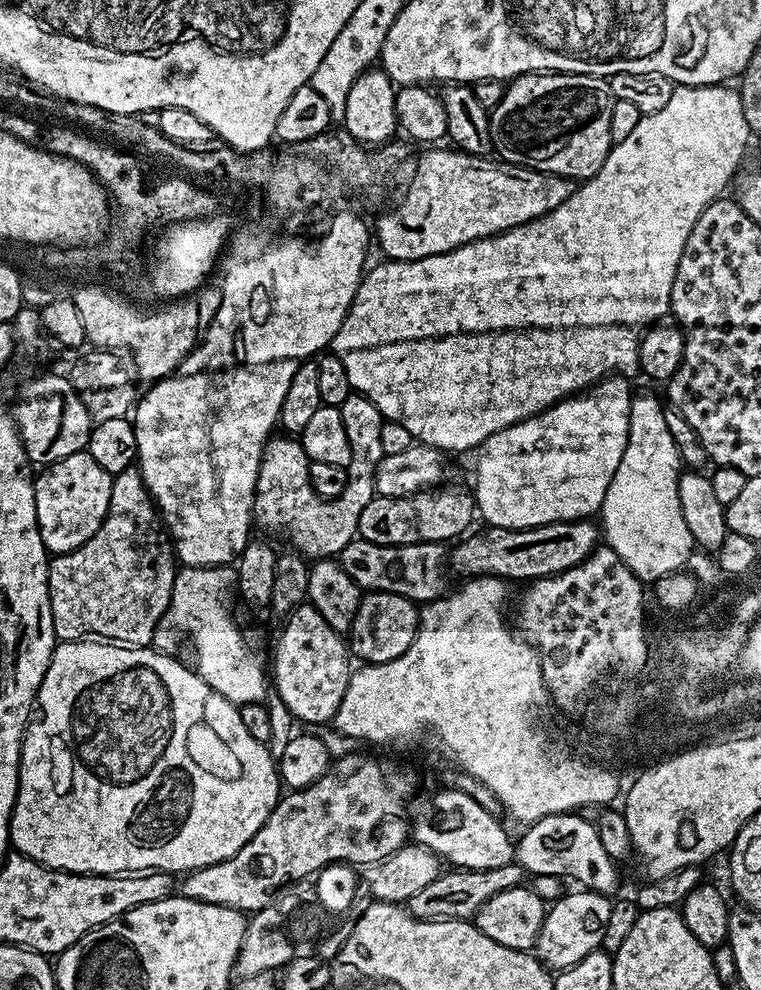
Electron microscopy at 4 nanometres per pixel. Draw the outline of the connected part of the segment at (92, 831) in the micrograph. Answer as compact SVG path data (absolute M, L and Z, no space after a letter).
M96 638L60 642L52 649L50 666L34 701L38 715L29 719L20 747L20 785L16 791L16 805L10 825L10 844L19 855L29 856L31 860L36 860L46 868L54 868L57 872L115 876L155 870L187 874L238 854L238 850L242 850L242 846L254 838L282 795L277 761L268 753L267 743L263 739L259 740L248 729L247 722L240 717L241 709L222 694L216 693L197 671L189 665L188 669L176 658L152 646L129 648L115 642L101 642Z

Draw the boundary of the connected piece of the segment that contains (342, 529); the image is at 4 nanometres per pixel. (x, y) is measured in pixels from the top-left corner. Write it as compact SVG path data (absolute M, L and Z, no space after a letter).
M353 394L340 404L339 410L352 451L346 490L342 490L340 496L325 500L312 489L306 450L299 439L288 434L276 434L269 439L256 483L256 501L252 507L255 527L264 532L281 532L300 556L312 562L339 557L343 548L357 539L358 518L376 495L376 471L385 456L382 450L385 418L378 406L374 406L370 398Z

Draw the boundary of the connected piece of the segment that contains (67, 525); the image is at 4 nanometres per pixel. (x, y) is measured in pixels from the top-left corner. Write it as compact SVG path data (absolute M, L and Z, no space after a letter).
M87 451L70 454L70 458L62 458L58 462L47 465L44 472L35 477L34 506L36 507L36 521L42 534L42 542L49 553L59 554L72 552L78 546L82 546L98 530L98 526L104 521L110 502L110 490L112 489L112 476L94 458L88 456Z

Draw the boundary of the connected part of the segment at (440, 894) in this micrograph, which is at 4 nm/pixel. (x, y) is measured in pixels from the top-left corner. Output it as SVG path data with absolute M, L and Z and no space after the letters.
M512 861L508 865L486 870L453 869L441 873L425 889L408 901L409 912L420 920L467 920L475 917L478 909L502 890L519 887L526 878L524 868Z

